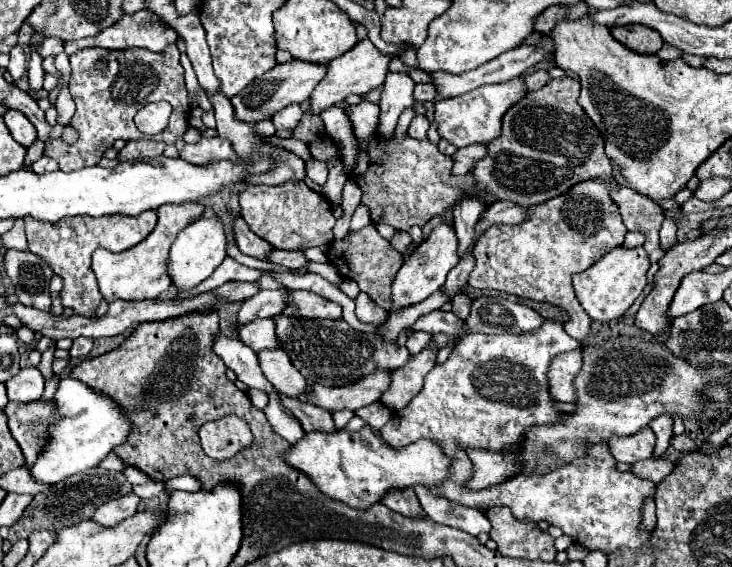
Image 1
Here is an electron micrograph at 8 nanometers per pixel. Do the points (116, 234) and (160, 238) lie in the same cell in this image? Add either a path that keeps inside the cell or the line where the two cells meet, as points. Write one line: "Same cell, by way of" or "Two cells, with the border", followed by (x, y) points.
Two cells, with the border (94, 251), (98, 248), (105, 248), (110, 250), (110, 252), (120, 253), (133, 248), (136, 244), (140, 244), (156, 227), (156, 211)

